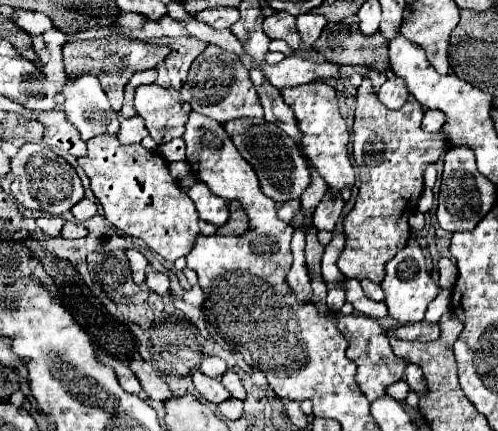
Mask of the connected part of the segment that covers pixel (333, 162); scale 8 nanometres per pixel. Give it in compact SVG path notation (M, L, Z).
M310 82L300 84L296 88L282 88L282 98L288 106L292 106L298 126L304 134L304 154L314 162L322 178L328 186L334 186L338 190L354 184L354 168L348 154L348 126L346 120L340 116L338 110L338 96L332 86L326 82Z

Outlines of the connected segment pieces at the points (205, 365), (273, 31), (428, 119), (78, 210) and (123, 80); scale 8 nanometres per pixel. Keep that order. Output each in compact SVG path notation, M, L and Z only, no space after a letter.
M206 358L206 360L200 364L200 372L204 372L204 374L210 376L210 378L220 378L220 376L226 372L226 364L224 364L224 360L220 360L220 358Z
M274 12L266 16L266 34L270 38L282 38L290 44L290 48L296 52L300 48L300 36L296 32L296 18L286 12Z
M426 110L424 112L424 120L422 120L422 128L430 130L430 132L438 132L444 124L444 114L438 110Z
M82 198L78 204L72 206L70 212L78 222L84 222L84 220L88 220L88 218L92 218L96 214L96 204L92 200L88 200L88 198Z
M116 34L102 38L102 40L84 40L84 42L72 40L62 46L64 68L66 68L68 76L72 80L80 78L82 74L96 76L110 100L110 106L116 112L122 108L122 92L124 92L124 86L128 84L128 80L132 78L132 74L138 70L156 68L156 64L162 62L168 56L168 52L170 52L168 46L150 46L150 44L132 40L128 36L116 36Z

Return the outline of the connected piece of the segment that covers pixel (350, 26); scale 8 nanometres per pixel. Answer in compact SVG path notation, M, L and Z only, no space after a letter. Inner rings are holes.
M348 16L342 22L328 22L314 44L328 62L360 64L376 70L390 70L386 38L376 32L366 36L358 28L358 16Z

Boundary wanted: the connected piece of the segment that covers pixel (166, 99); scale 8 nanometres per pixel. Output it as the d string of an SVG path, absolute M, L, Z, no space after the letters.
M158 84L138 86L134 94L134 108L138 116L144 118L150 136L158 144L182 136L188 112L184 110L184 102L174 92Z

